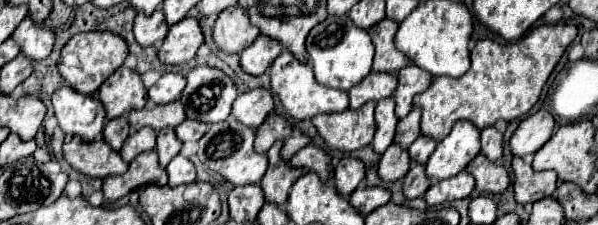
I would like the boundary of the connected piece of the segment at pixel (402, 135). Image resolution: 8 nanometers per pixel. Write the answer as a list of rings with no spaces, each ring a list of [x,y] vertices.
[[[414,108],[406,118],[402,118],[398,122],[398,130],[394,136],[396,144],[402,144],[404,148],[408,148],[420,134],[420,108]]]

